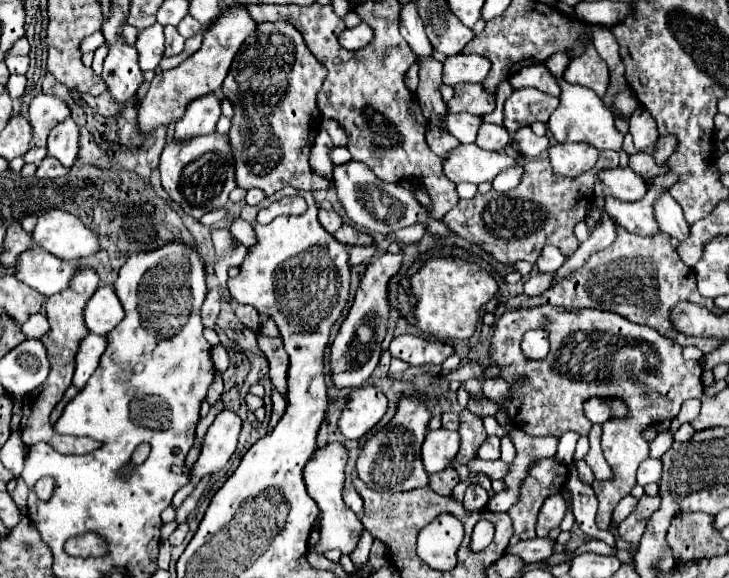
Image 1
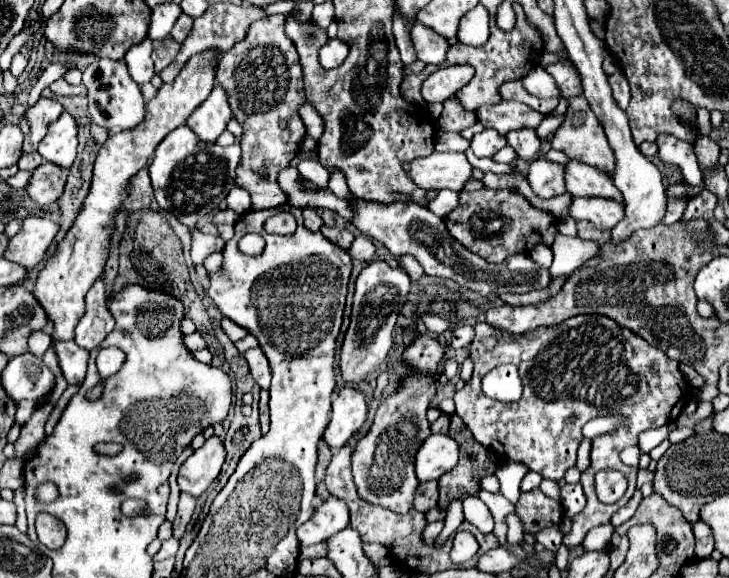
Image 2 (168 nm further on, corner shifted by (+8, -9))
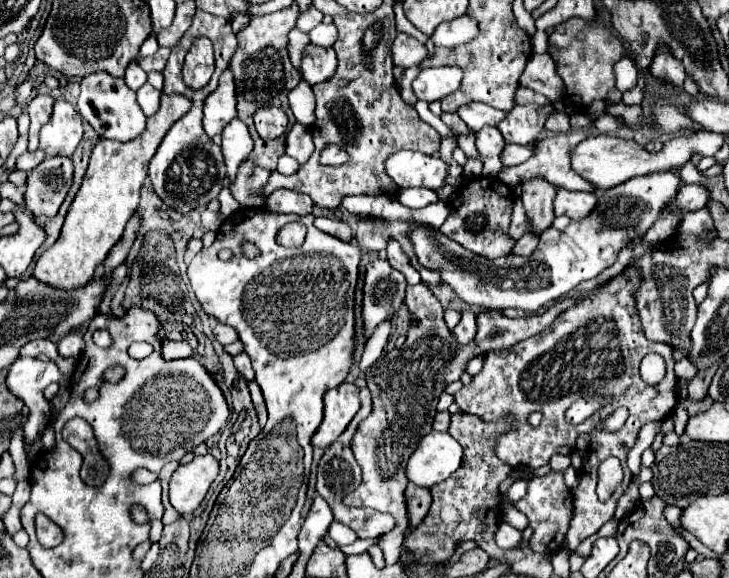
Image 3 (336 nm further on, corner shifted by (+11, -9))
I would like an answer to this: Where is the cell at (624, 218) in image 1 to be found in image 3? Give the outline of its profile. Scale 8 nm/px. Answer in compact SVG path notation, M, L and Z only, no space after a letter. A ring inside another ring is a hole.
M557 189L555 195L555 215L569 215L573 221L581 221L591 215L597 207L597 197L593 193L577 193L567 189Z

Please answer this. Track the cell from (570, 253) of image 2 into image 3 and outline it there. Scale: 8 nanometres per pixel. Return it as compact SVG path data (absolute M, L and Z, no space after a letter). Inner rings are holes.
M681 185L675 193L675 197L671 197L665 205L665 209L661 211L661 217L669 217L669 215L685 215L689 211L697 211L703 209L709 201L709 193L703 185Z

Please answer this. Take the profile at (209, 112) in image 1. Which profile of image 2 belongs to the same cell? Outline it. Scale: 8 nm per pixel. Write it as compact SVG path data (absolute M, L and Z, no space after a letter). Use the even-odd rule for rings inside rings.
M216 85L210 97L190 115L186 125L202 139L202 141L216 141L220 133L226 129L228 121L232 119L232 109L228 105L228 95L224 87Z

